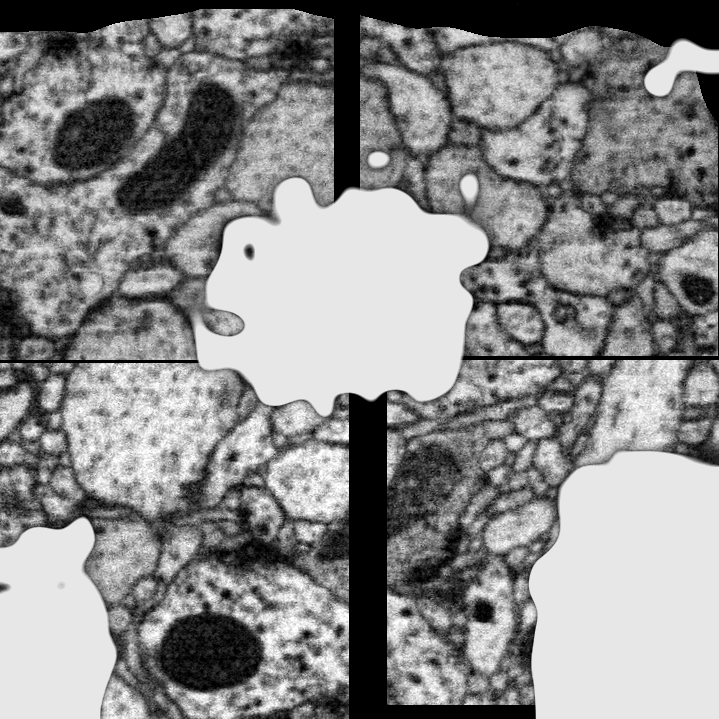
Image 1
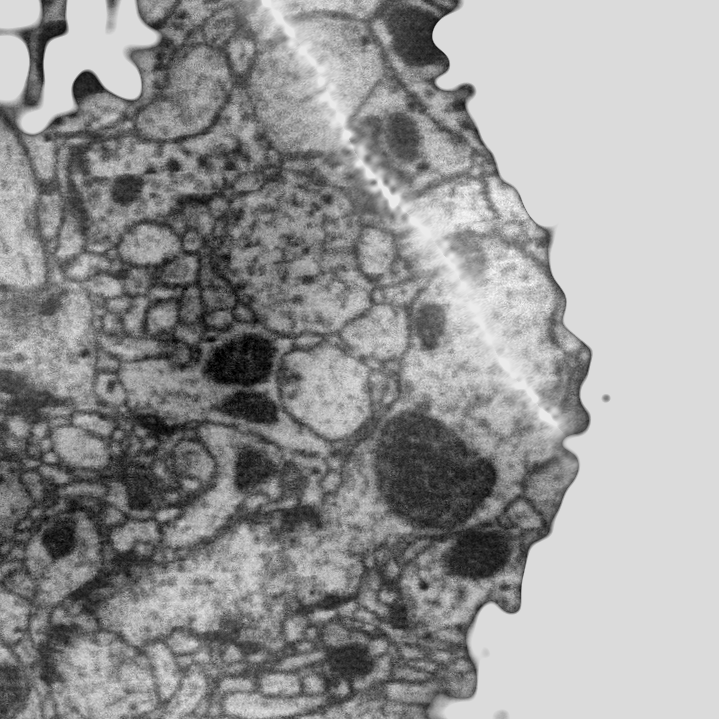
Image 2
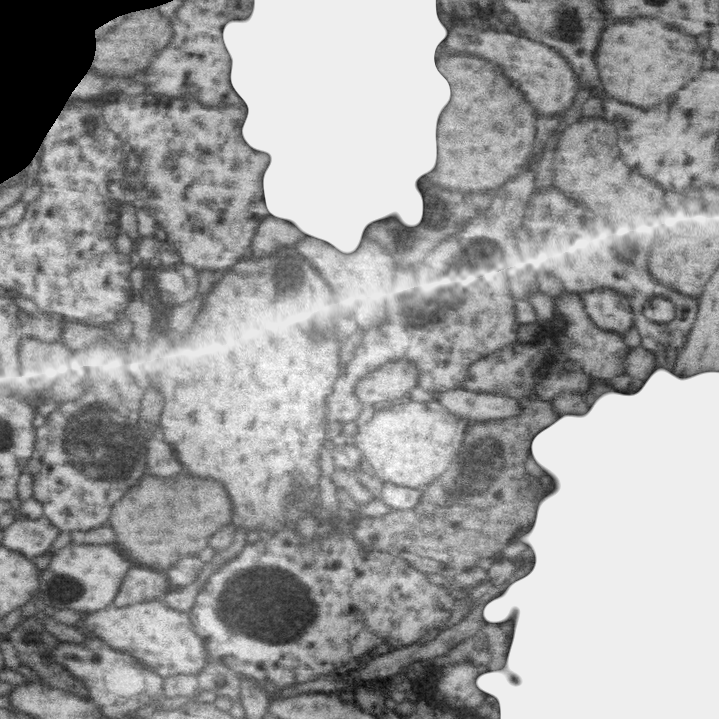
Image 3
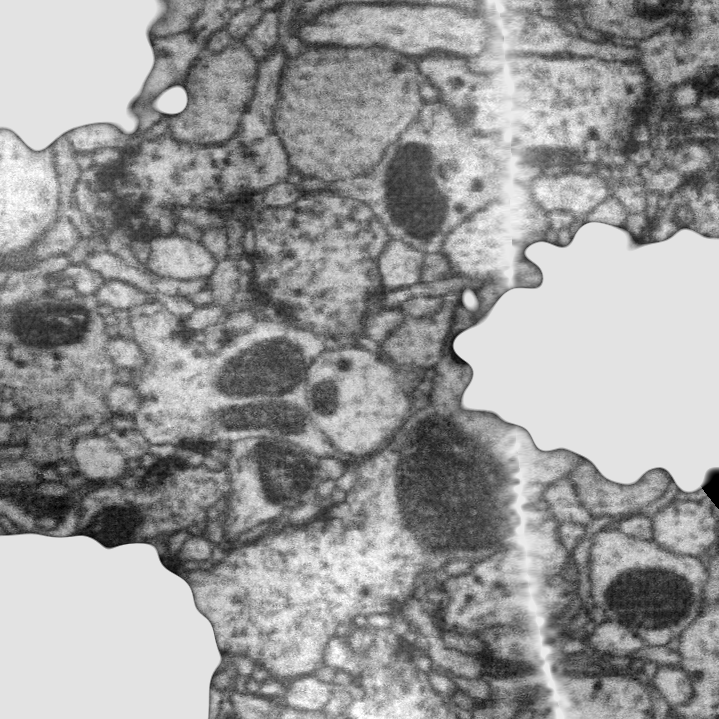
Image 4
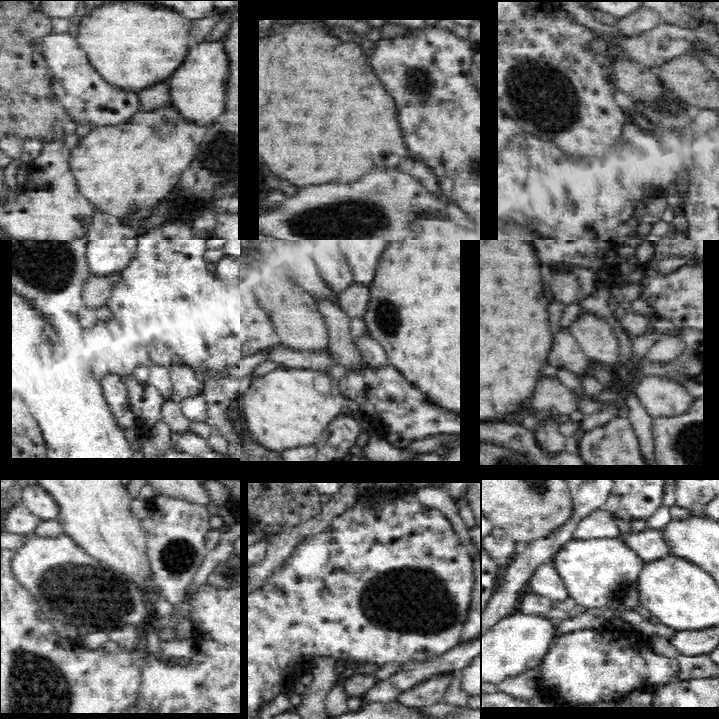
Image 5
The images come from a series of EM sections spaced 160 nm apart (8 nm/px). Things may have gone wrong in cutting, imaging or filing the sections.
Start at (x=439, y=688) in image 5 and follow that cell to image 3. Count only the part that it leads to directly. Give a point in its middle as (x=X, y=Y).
(x=308, y=709)

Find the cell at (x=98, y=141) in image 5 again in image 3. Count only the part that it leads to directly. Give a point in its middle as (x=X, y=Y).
(x=587, y=166)

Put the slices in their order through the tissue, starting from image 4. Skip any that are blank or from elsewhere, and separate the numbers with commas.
4, 2, 3, 1, 5

